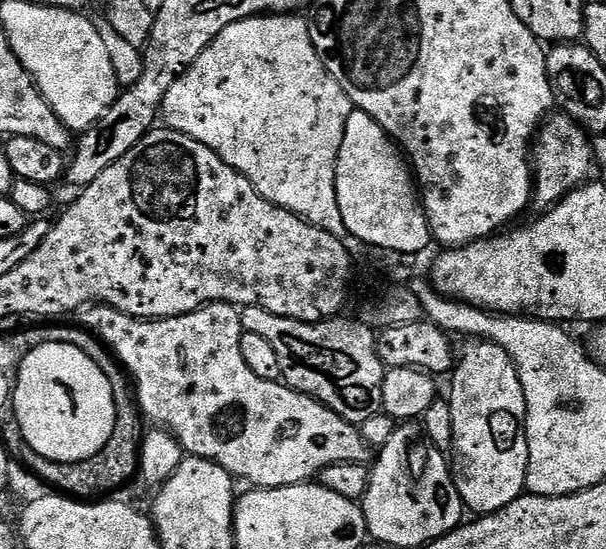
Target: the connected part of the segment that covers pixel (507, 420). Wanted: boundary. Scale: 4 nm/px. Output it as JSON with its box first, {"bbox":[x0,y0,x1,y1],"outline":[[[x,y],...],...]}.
{"bbox":[448,340,528,516],"outline":[[[474,340],[466,351],[461,351],[460,357],[457,359],[456,365],[452,371],[450,382],[450,395],[448,401],[452,408],[452,432],[454,433],[454,444],[452,447],[452,473],[454,483],[462,497],[463,507],[467,511],[471,510],[471,515],[481,516],[484,514],[495,514],[500,512],[500,508],[508,508],[508,504],[512,504],[512,500],[521,498],[526,490],[526,473],[528,472],[528,436],[526,435],[526,401],[524,400],[524,388],[520,384],[520,376],[518,369],[512,364],[512,360],[508,356],[508,352],[504,352],[504,348],[500,348],[496,343],[489,340]]]}

